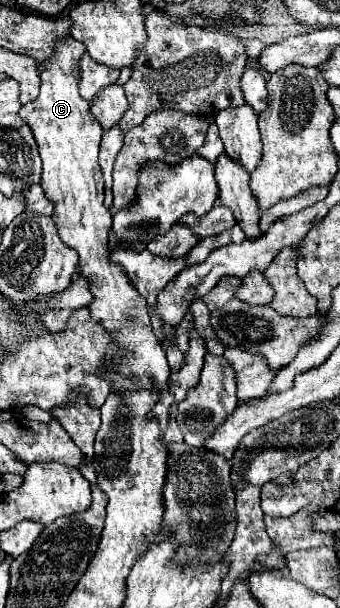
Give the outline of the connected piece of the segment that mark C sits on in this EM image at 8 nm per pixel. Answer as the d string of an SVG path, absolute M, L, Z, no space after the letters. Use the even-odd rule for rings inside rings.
M73 36L59 40L59 44L55 44L55 54L39 64L39 96L33 102L23 104L19 108L19 116L31 126L37 140L43 160L41 186L45 196L55 204L53 220L59 228L59 236L69 248L77 250L79 274L91 282L91 292L95 296L89 306L91 316L113 336L109 348L133 352L131 358L121 358L119 362L105 364L103 378L111 382L113 390L159 386L163 390L163 398L155 404L151 416L157 416L161 428L165 428L169 420L169 408L175 402L171 394L167 394L167 378L171 370L165 358L165 350L151 332L147 302L131 286L123 274L123 268L109 262L111 250L107 248L107 232L111 228L111 212L103 206L103 176L97 162L103 128L91 116L89 104L83 100L77 88L79 58L83 52L85 48L81 40L75 40ZM129 376L135 376L137 382L131 382Z

